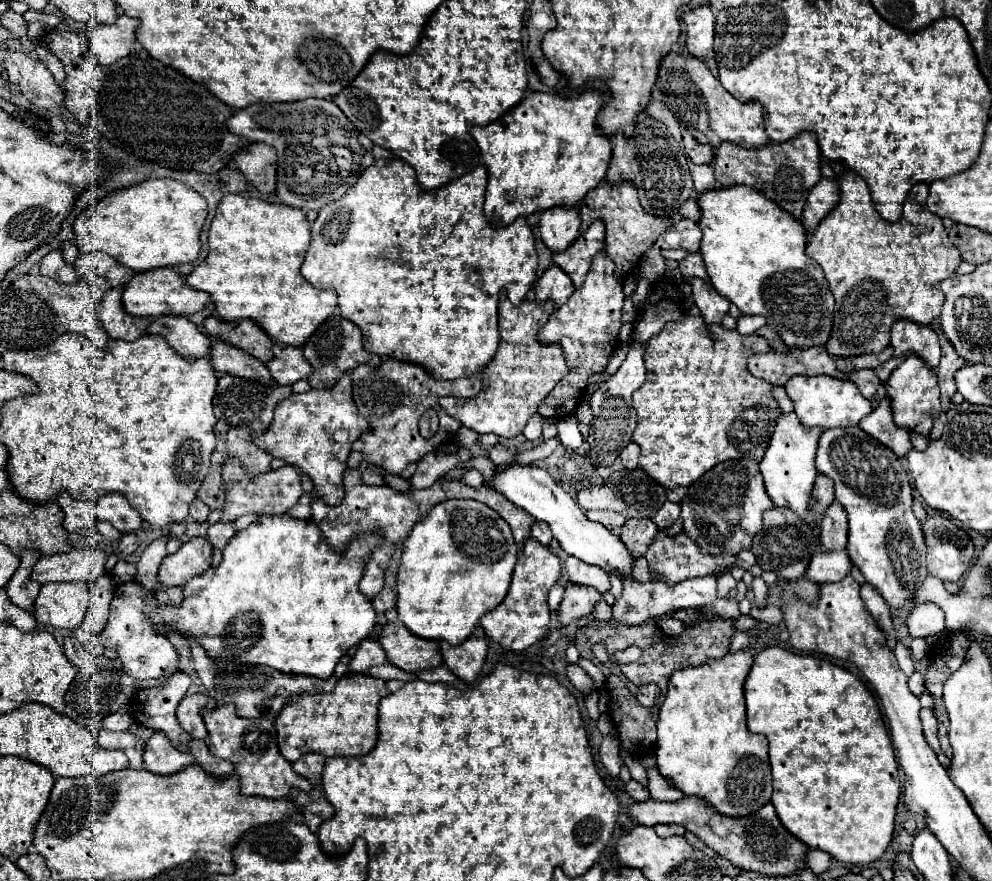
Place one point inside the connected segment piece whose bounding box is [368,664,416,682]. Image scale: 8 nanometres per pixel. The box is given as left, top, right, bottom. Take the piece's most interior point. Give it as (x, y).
(386, 671)

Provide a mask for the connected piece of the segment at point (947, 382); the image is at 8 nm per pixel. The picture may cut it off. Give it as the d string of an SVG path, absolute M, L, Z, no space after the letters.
M938 328L938 336L940 336L940 346L942 346L942 360L940 366L936 368L936 376L938 376L938 386L942 390L942 402L950 402L950 398L956 392L956 384L954 384L954 374L956 370L960 370L966 362L964 358L960 358L952 344L948 344L948 340L944 340L944 334Z

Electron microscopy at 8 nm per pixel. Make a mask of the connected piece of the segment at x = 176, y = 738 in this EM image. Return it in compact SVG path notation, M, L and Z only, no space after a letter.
M176 672L166 682L136 692L132 702L132 714L136 722L154 732L164 732L174 746L188 744L192 736L188 736L188 732L184 732L176 720L176 708L180 700L186 696L188 686L190 676L184 672Z

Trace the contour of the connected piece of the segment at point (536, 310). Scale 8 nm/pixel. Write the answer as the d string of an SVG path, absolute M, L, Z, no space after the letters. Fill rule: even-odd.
M500 292L500 302L498 302L498 330L500 330L500 346L498 352L494 356L494 360L490 362L490 366L484 370L484 374L480 374L482 378L482 392L474 398L440 398L440 406L442 410L460 420L462 426L478 432L478 434L496 434L496 436L504 436L504 438L514 438L518 434L522 434L526 422L530 416L536 414L540 402L550 394L550 390L570 372L562 354L562 348L558 344L540 344L536 334L538 330L546 324L546 320L550 318L554 310L552 302L546 302L544 306L538 306L536 302L522 302L520 306L512 306L512 302L506 298L506 292Z

